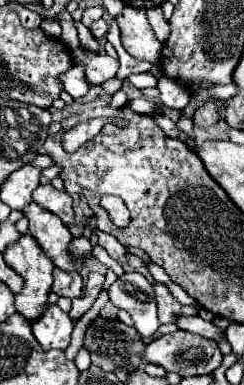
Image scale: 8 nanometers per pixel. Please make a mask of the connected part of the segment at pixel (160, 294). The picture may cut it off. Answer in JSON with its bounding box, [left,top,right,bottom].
[155,283,198,325]

